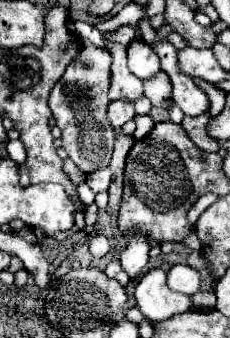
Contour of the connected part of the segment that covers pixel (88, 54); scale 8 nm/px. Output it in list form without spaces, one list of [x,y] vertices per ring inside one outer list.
[[[83,39],[81,51],[69,63],[63,77],[55,83],[49,97],[49,107],[53,111],[57,127],[61,129],[63,149],[67,151],[69,159],[85,173],[93,173],[95,169],[109,165],[113,143],[117,137],[117,131],[107,119],[109,67],[111,67],[109,51]]]

